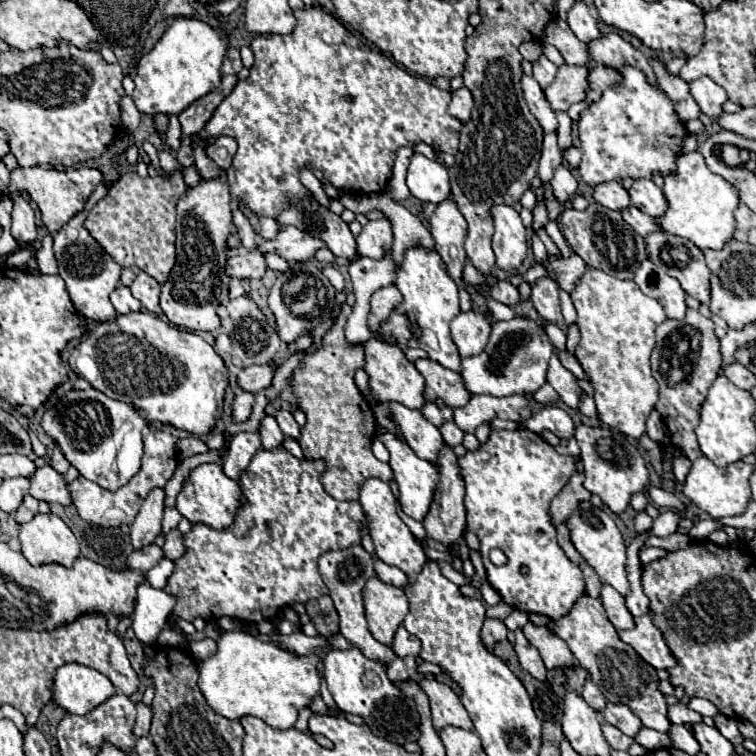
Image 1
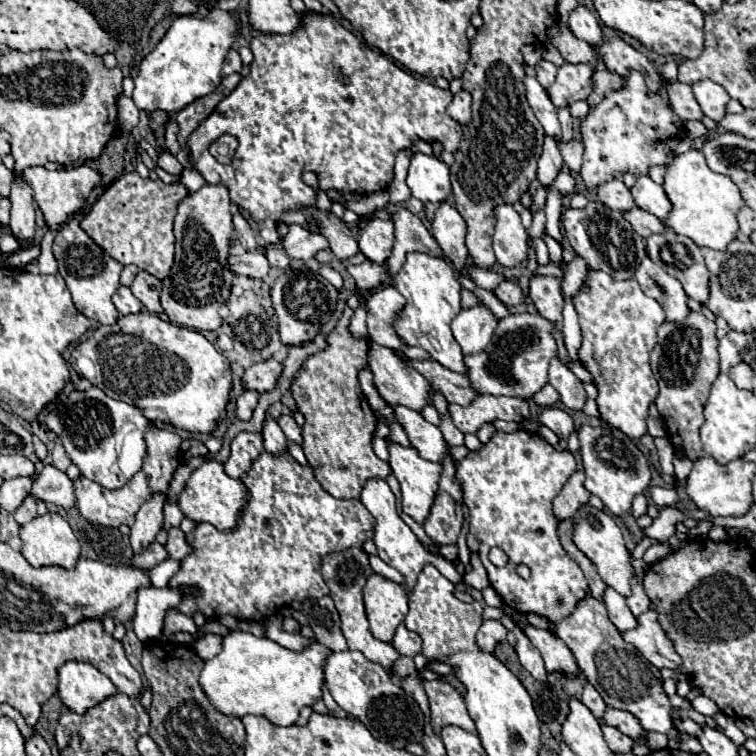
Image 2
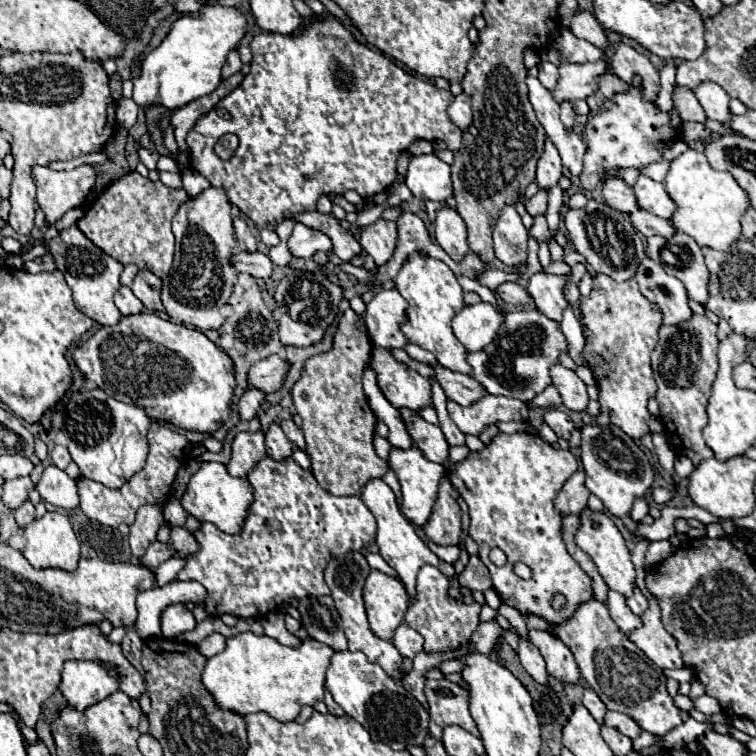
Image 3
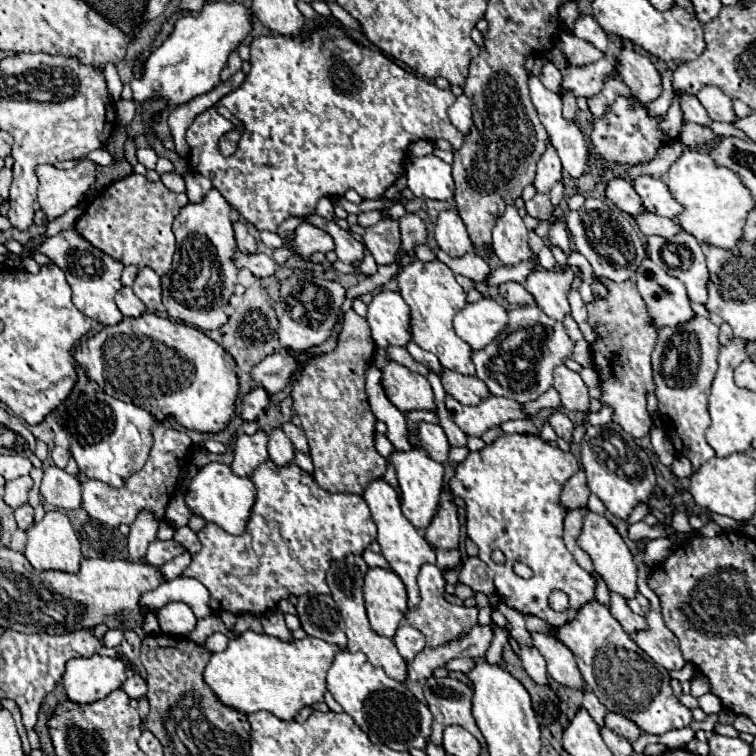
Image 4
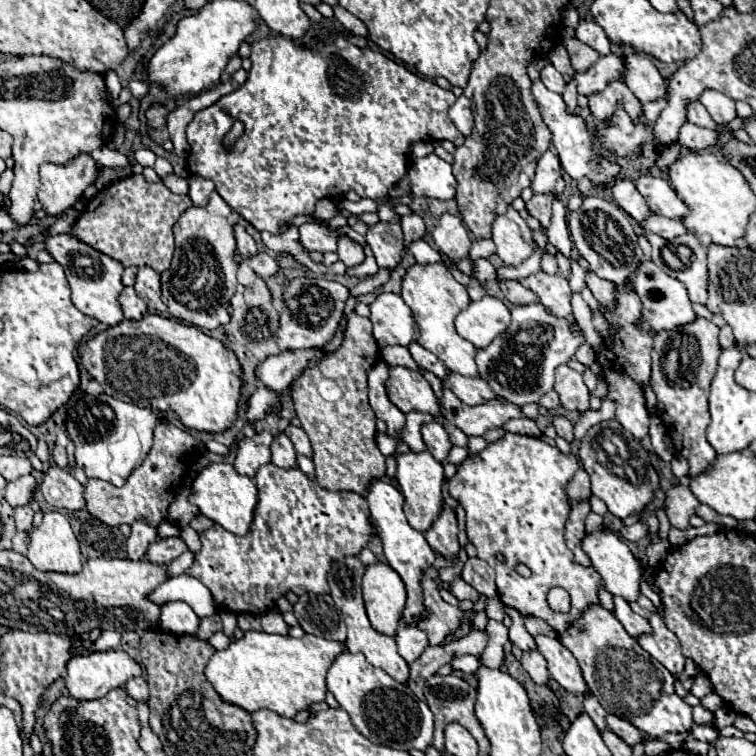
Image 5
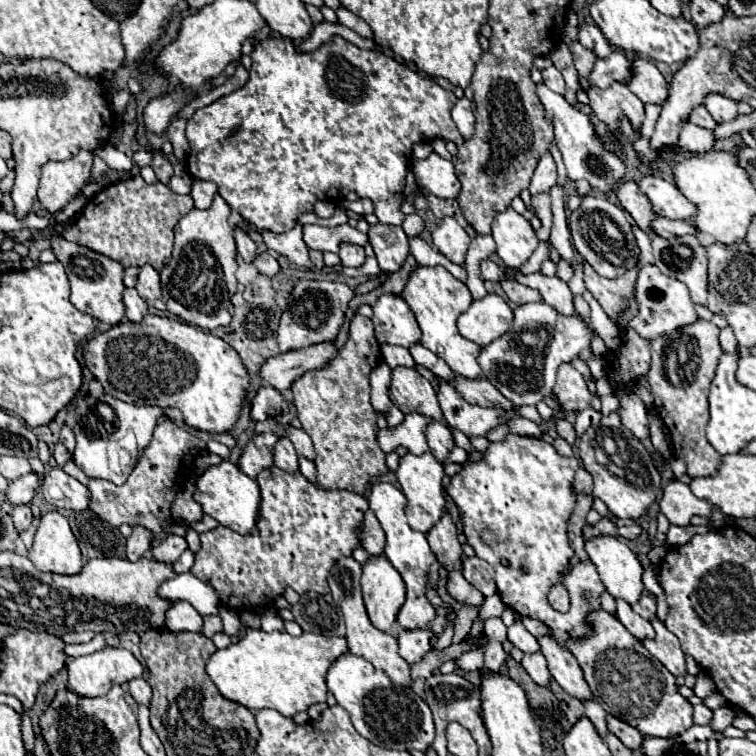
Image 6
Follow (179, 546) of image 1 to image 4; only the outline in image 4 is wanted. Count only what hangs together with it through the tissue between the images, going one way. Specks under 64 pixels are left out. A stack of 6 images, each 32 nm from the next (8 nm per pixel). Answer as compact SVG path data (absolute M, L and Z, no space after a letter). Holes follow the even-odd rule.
M184 526L184 528L176 528L176 536L174 536L174 540L180 542L190 554L196 554L196 552L200 550L200 540L198 540L196 532L190 530L188 526Z

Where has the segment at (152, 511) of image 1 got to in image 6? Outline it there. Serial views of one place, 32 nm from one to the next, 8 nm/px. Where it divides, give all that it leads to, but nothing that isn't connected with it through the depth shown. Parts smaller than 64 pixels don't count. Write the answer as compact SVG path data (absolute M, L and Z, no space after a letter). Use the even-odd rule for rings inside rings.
M134 526L134 532L126 544L126 558L130 562L136 562L138 558L146 556L150 550L150 542L152 542L150 532L146 532L146 528L142 528L142 526Z

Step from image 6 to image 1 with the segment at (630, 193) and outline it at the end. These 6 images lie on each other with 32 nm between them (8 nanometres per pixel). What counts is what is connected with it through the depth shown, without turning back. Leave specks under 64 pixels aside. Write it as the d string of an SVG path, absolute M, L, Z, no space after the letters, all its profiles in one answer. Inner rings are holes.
M618 180L598 184L594 188L594 198L596 198L596 202L600 202L602 206L606 206L610 210L626 210L632 206L628 190Z

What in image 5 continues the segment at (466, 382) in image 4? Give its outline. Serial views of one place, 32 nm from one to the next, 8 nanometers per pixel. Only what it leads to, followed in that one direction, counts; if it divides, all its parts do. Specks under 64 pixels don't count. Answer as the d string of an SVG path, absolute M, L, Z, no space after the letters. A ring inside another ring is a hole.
M450 374L444 380L446 388L450 388L456 396L498 396L490 384L482 378L466 378L462 374Z

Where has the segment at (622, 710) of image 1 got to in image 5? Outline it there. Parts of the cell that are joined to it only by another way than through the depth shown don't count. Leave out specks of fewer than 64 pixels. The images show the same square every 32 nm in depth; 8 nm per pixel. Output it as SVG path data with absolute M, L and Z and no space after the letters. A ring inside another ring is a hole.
M608 714L606 716L606 722L608 722L608 728L618 736L622 738L628 746L636 746L640 740L642 740L642 734L638 728L634 728L630 722L614 716L614 714Z

